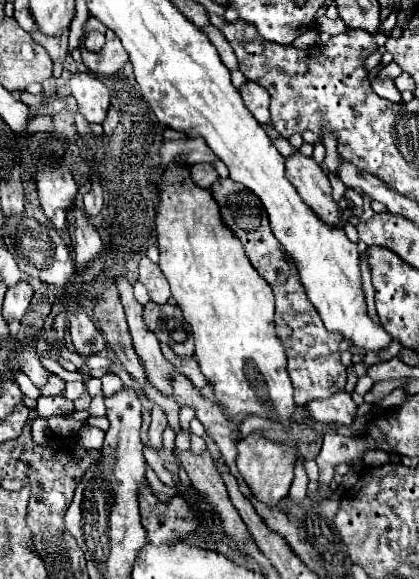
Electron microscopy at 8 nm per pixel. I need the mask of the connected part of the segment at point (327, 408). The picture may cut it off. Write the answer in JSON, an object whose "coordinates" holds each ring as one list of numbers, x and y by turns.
{"coordinates":[[340,391,340,393,332,395,330,399,308,403,306,409,308,409,308,413,314,421,352,425,354,417,356,417,356,411,358,411,358,405,352,401,350,393]]}

